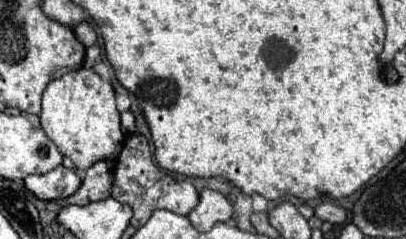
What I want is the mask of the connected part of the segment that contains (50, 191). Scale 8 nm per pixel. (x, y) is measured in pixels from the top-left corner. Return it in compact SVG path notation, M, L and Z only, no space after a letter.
M58 166L46 174L32 174L24 180L24 186L40 200L68 198L80 188L80 176L64 166Z

